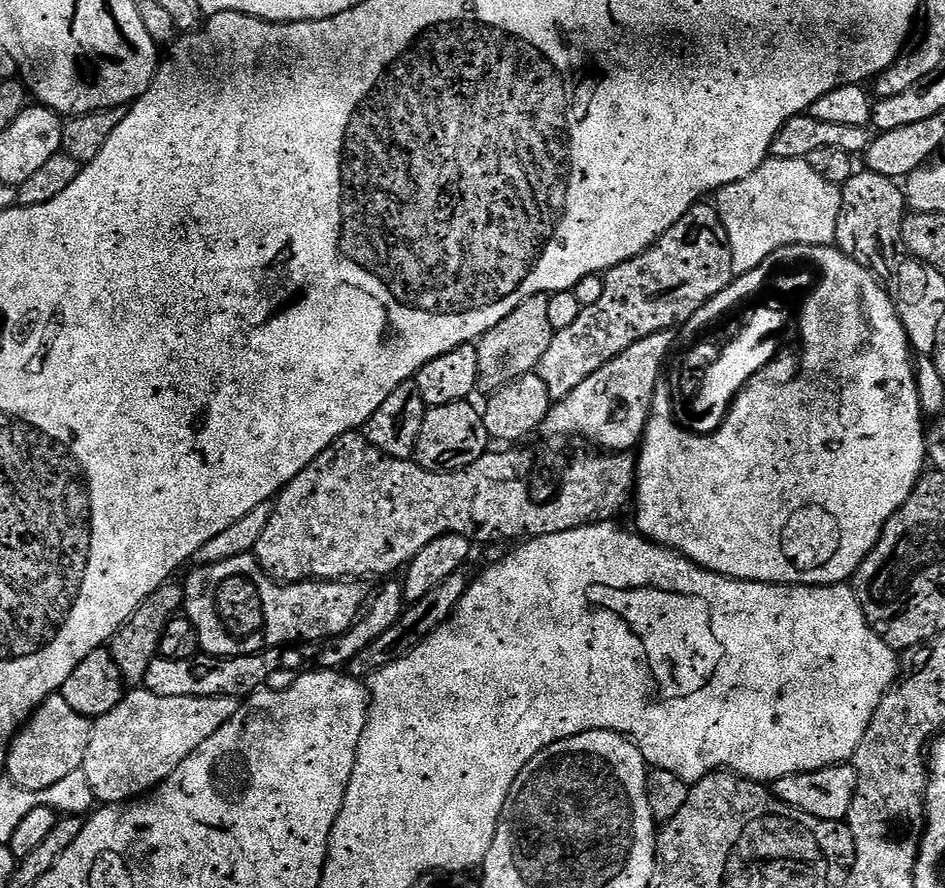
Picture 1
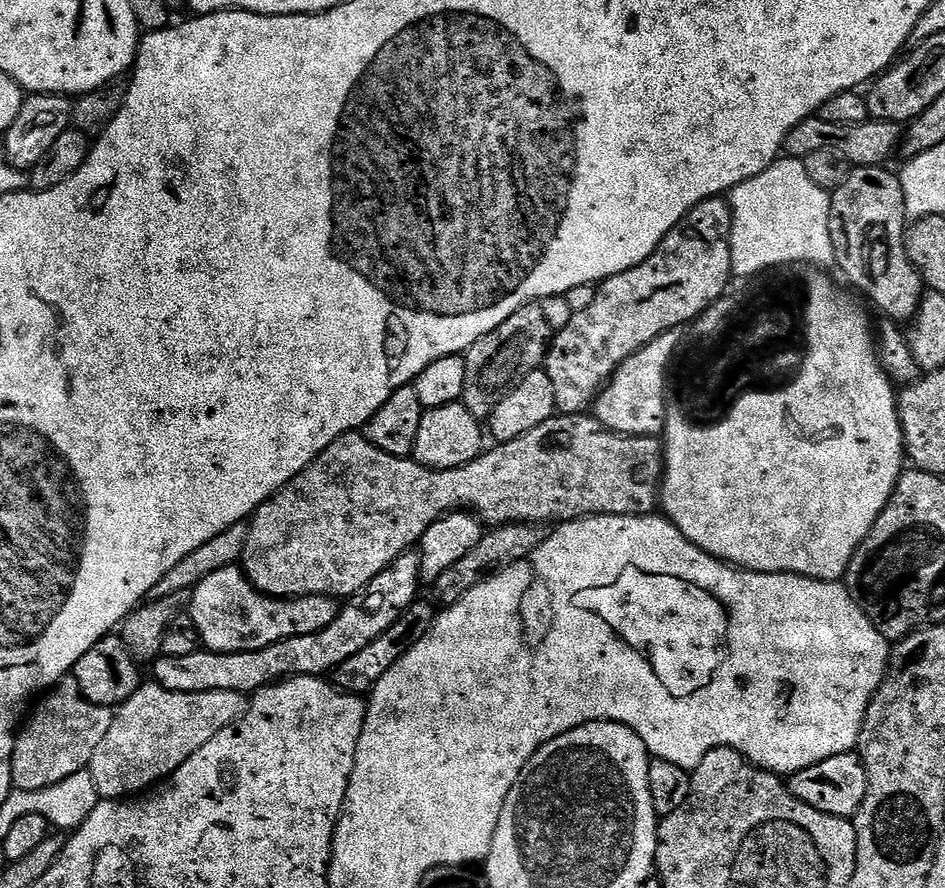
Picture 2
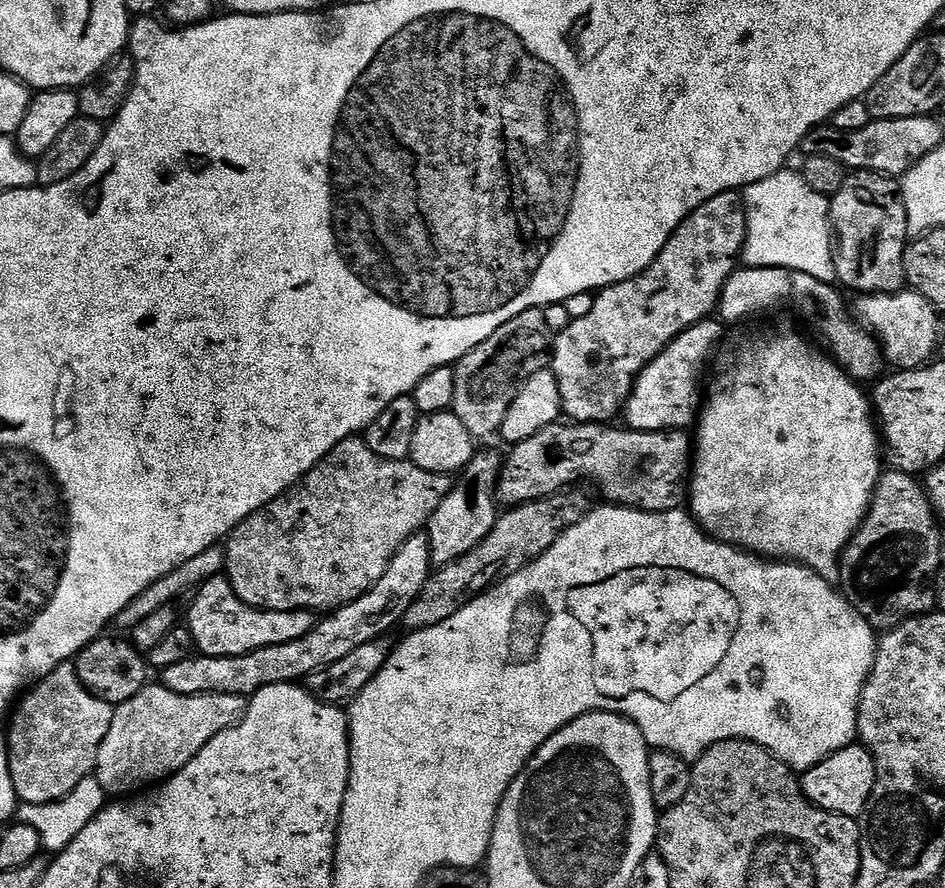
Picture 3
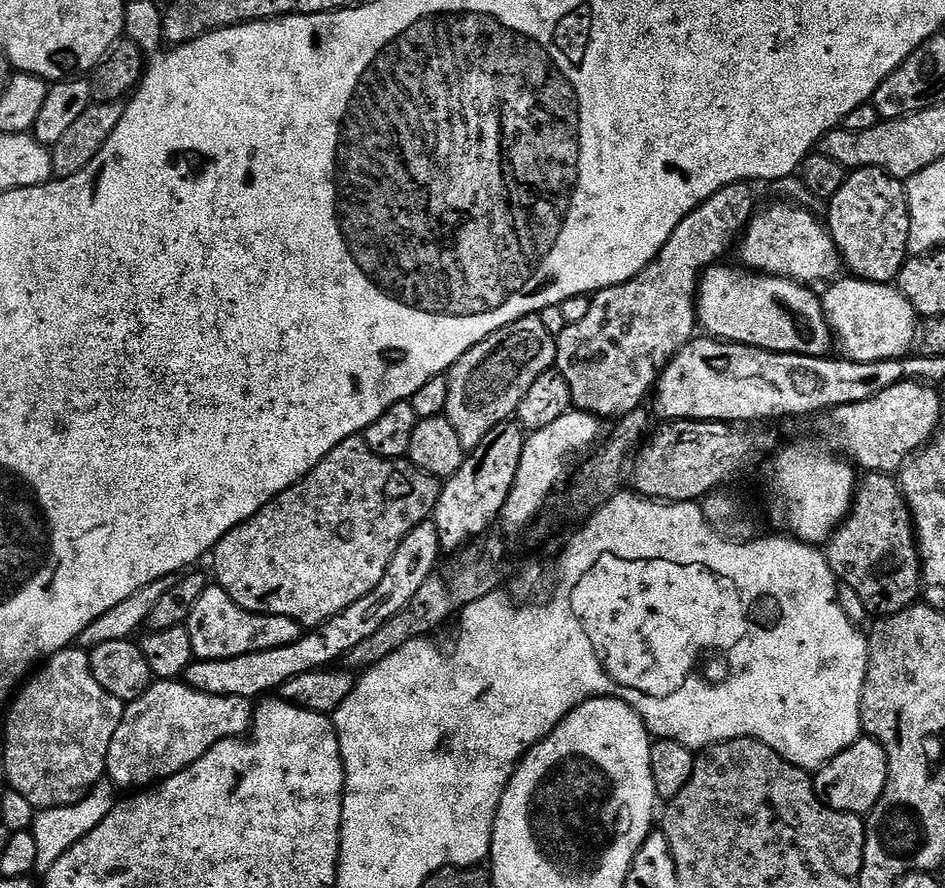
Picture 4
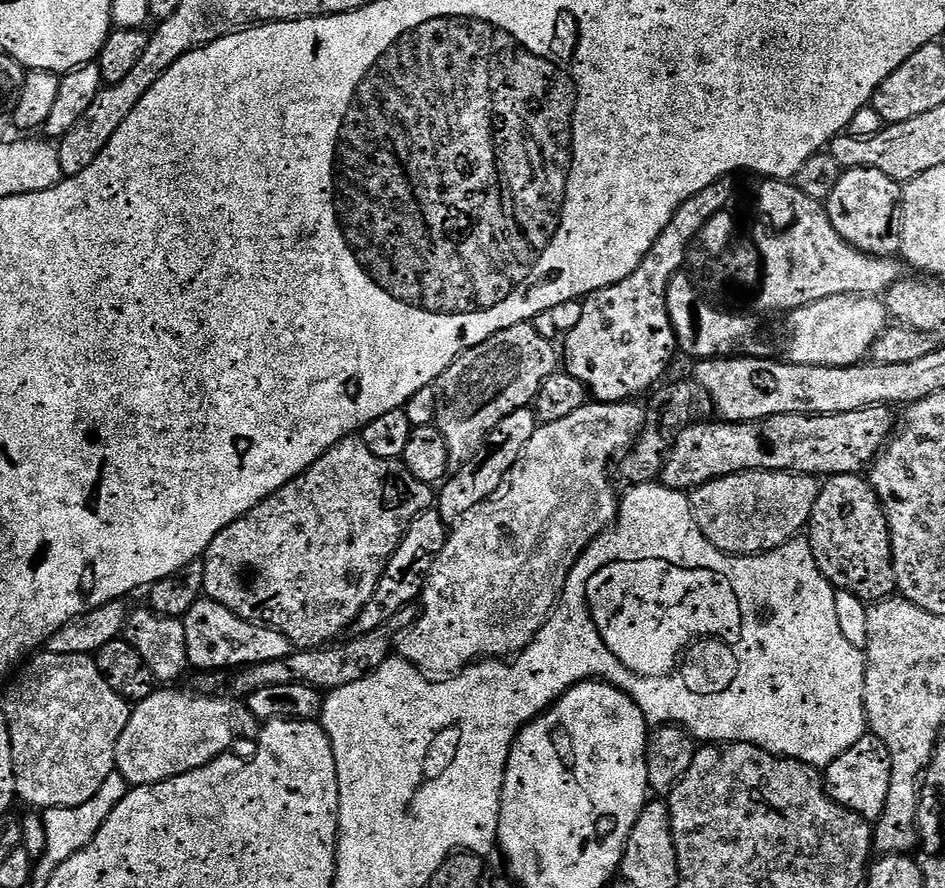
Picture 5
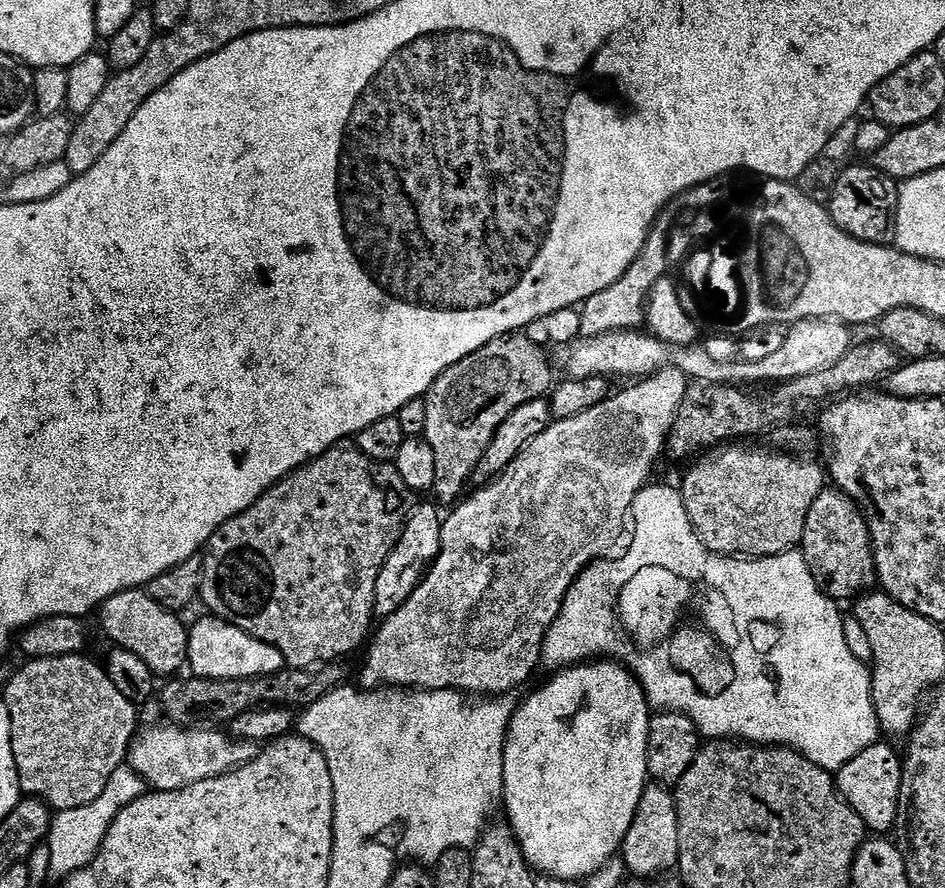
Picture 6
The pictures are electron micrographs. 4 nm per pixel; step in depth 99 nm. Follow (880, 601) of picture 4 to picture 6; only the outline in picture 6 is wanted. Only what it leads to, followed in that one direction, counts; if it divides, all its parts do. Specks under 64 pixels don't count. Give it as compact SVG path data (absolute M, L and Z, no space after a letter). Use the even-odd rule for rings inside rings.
M826 486L822 494L818 494L814 506L810 506L802 551L806 566L810 566L810 574L814 574L818 586L837 602L851 601L877 583L868 524L858 505L835 486Z

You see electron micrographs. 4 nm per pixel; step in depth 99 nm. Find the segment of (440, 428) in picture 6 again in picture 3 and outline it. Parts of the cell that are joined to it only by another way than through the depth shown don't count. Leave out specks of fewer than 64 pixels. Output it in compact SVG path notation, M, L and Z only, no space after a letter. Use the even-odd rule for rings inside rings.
M531 308L498 326L486 342L474 346L454 365L454 396L451 412L473 438L499 433L502 418L530 374L546 367L550 360L550 331L543 311Z

